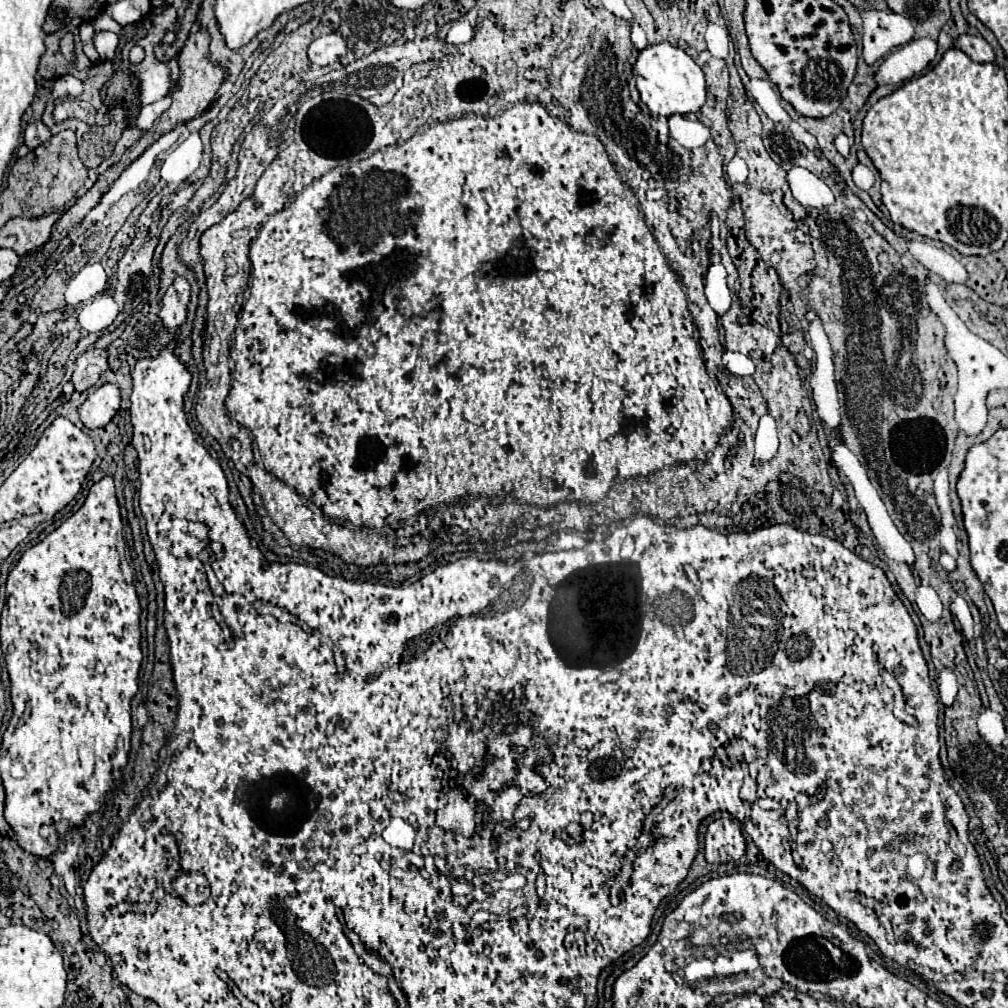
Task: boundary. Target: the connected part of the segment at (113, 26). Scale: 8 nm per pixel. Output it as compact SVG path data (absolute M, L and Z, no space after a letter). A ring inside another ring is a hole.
M99 14L99 16L93 20L93 28L95 28L95 34L107 32L107 30L113 30L115 34L121 32L121 26L119 26L117 22L113 22L107 14Z

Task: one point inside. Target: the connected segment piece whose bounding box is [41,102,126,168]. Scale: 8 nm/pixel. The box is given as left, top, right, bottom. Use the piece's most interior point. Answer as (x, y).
(95, 143)

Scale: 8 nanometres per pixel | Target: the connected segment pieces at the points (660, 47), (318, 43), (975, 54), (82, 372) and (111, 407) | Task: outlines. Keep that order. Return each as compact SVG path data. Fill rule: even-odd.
M659 42L647 46L639 52L637 62L633 64L633 78L641 100L651 110L651 116L671 116L671 114L689 114L697 112L705 104L705 76L703 70L685 54L683 48L677 48L669 42Z
M339 32L325 34L317 40L313 40L309 46L309 60L317 66L335 64L345 54L347 54L347 42Z
M965 34L965 36L959 36L955 40L955 46L959 50L963 50L971 60L975 62L995 62L995 54L993 54L993 48L987 44L987 40L979 38L979 36L971 36L971 34Z
M91 346L85 354L81 354L75 360L75 368L73 368L73 376L71 376L71 380L75 384L75 390L77 392L89 390L107 368L109 368L107 350Z
M103 384L101 388L89 392L87 400L79 408L79 418L89 430L101 428L109 424L111 418L117 414L119 402L119 388L115 384Z

